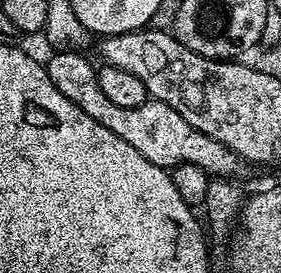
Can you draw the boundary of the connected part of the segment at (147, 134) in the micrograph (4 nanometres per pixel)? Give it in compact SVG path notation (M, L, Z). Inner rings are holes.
M78 50L55 52L58 53L44 64L48 78L52 78L52 86L56 86L56 90L60 90L60 94L64 94L68 102L80 106L80 110L84 110L88 118L100 122L100 126L105 126L112 130L112 134L124 138L128 146L140 150L140 154L144 154L148 162L167 170L177 167L178 164L191 163L214 178L237 177L237 172L244 167L237 152L224 146L224 142L216 142L216 138L208 138L208 134L196 130L196 126L188 126L188 122L184 122L184 118L180 118L180 114L172 110L172 106L153 98L147 98L140 106L131 108L116 106L116 102L111 102L108 94L100 90L98 73L93 67L90 69L88 57L81 56L78 53L81 51Z

